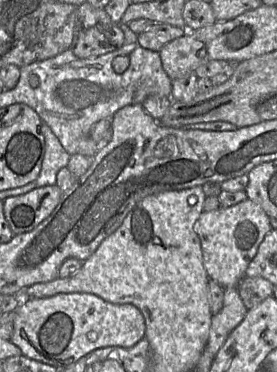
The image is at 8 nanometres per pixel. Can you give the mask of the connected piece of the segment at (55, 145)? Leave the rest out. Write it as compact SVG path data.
M44 121L42 132L45 139L45 154L41 171L35 180L35 188L56 185L58 171L67 167L70 159L69 153L65 151L56 135Z

